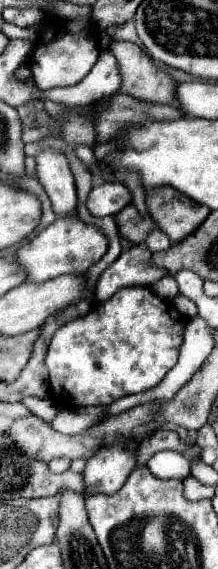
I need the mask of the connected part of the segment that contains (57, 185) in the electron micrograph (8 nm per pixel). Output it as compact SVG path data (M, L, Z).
M44 150L36 156L36 168L38 168L38 180L44 186L48 198L52 200L54 214L60 218L76 216L78 196L66 156L62 152Z

